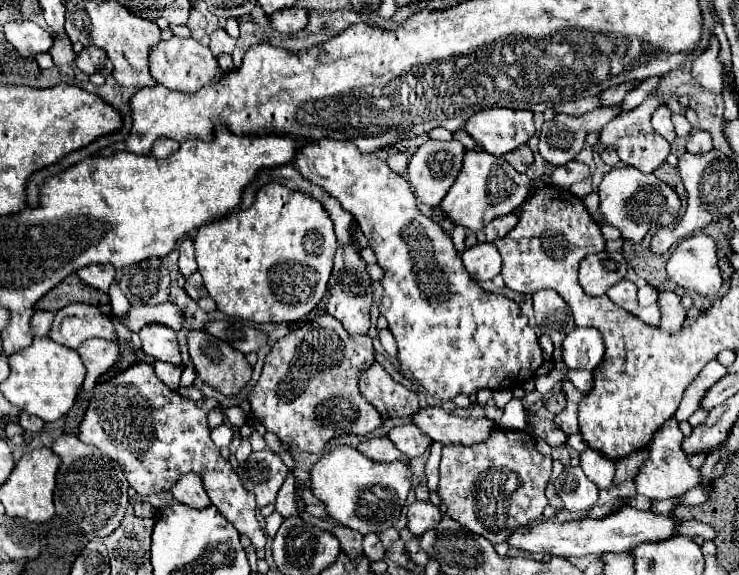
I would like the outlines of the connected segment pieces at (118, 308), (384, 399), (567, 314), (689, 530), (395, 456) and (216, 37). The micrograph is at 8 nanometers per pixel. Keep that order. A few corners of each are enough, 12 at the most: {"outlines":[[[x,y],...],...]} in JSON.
{"outlines":[[[118,280],[110,286],[110,306],[116,314],[124,316],[128,300],[122,294]],[[378,362],[360,376],[360,392],[384,418],[420,410],[416,392]],[[556,292],[534,294],[538,328],[552,338],[558,358],[574,316]],[[684,522],[680,534],[702,536],[704,540],[714,540],[716,530],[710,524]],[[388,436],[364,440],[364,454],[376,462],[404,462]],[[222,28],[210,34],[214,56],[232,54],[236,38]]]}

